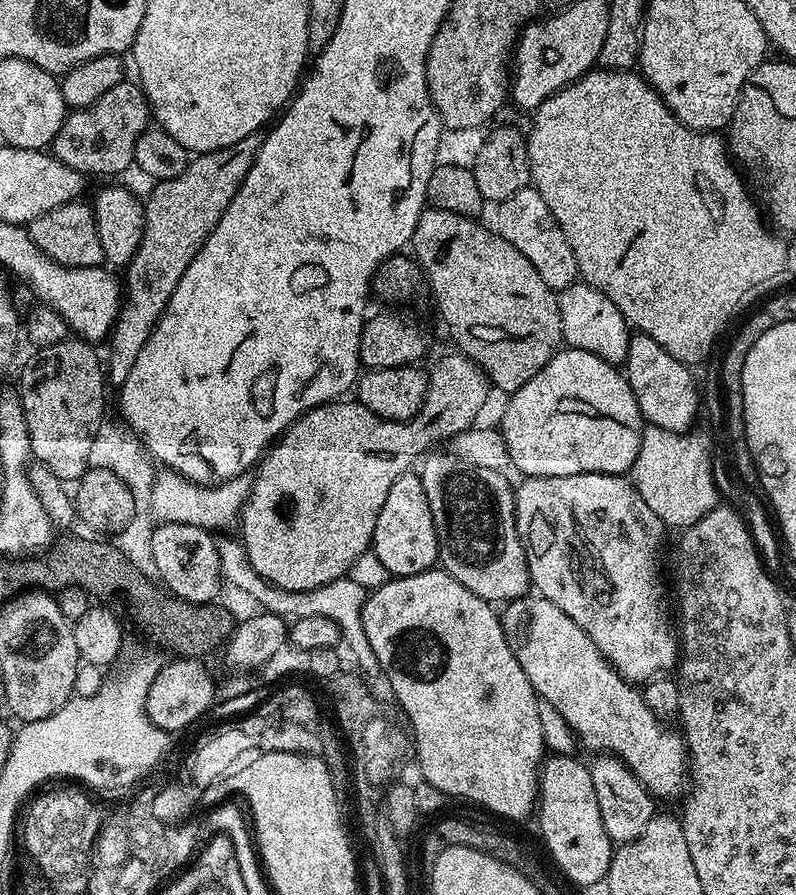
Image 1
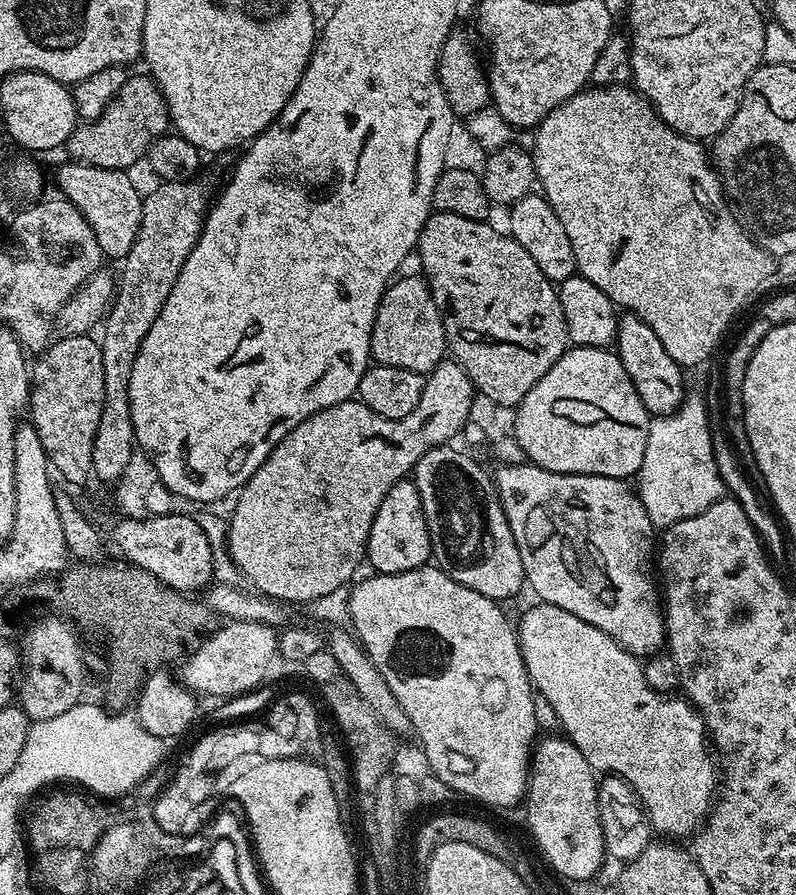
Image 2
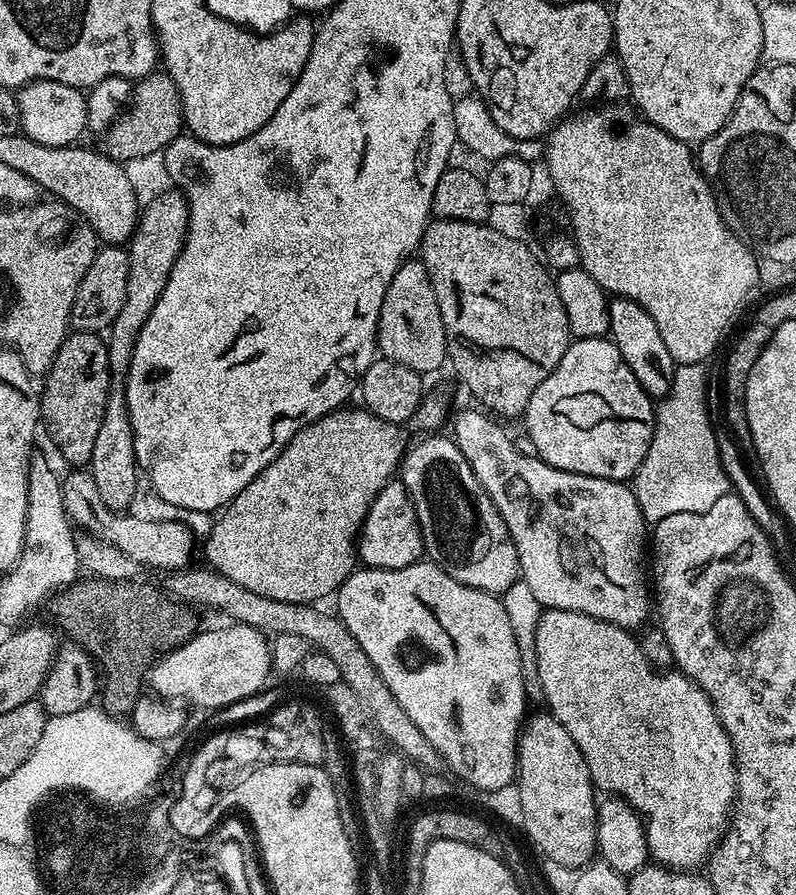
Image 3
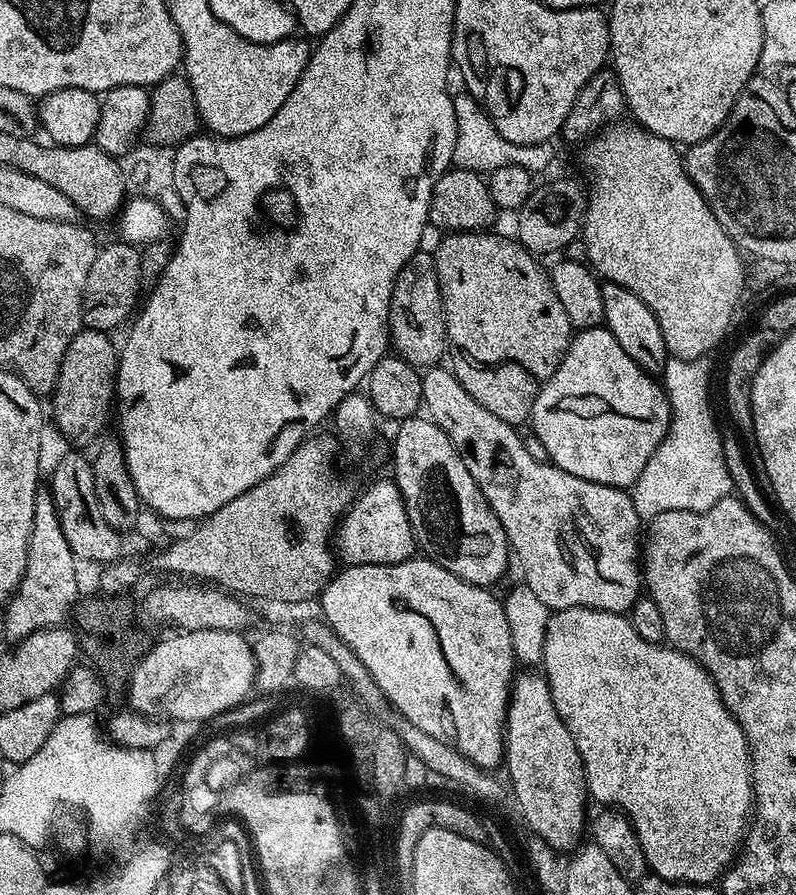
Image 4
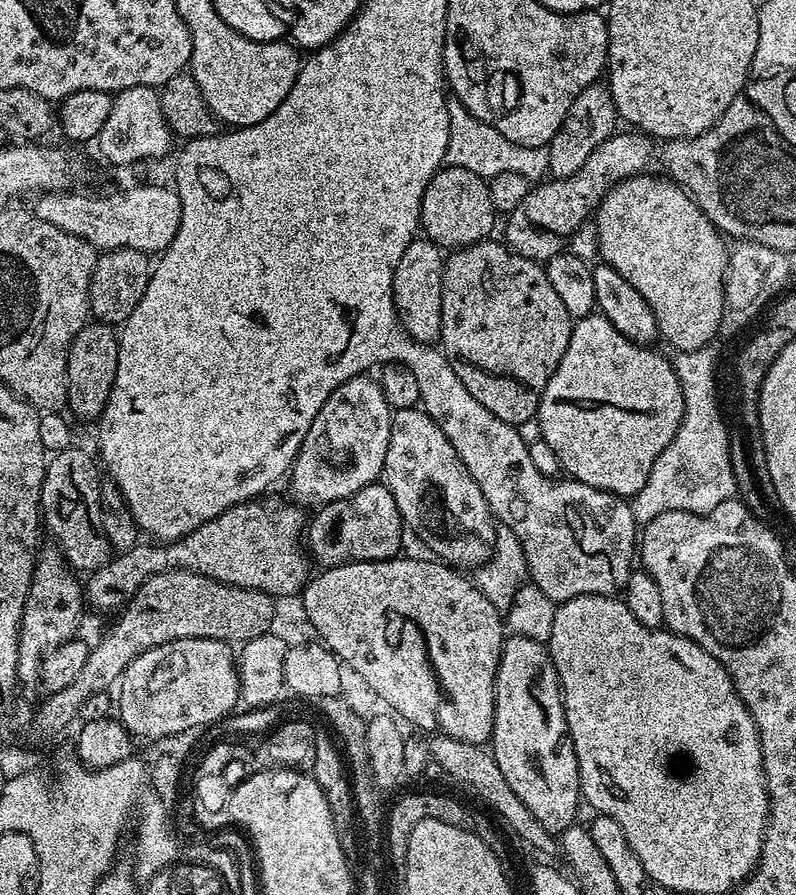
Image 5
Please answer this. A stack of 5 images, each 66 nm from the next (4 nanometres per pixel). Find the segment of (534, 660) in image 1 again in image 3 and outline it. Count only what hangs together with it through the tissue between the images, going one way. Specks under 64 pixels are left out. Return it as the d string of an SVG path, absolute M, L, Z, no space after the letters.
M550 608L539 613L540 621L536 624L536 637L532 644L536 647L536 676L540 679L540 688L544 691L544 700L548 703L547 711L562 726L566 726L566 734L578 742L578 750L582 750L582 758L586 758L586 766L590 770L590 778L601 793L620 797L644 819L644 829L648 839L649 857L665 868L677 870L696 870L712 855L724 832L736 802L736 755L732 749L730 738L714 710L708 695L694 681L679 670L661 670L655 668L642 654L639 639L629 629L619 628L608 620L599 620L581 612Z

